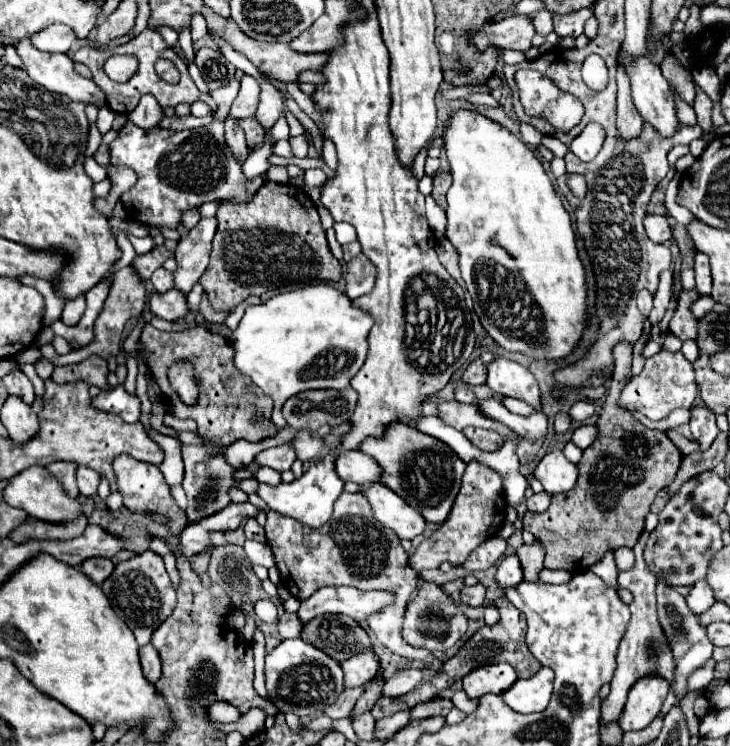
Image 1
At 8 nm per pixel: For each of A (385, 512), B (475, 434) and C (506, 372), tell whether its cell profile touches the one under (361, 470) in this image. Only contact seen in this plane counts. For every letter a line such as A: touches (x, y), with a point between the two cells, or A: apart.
A: touches (369, 483)
B: apart
C: apart

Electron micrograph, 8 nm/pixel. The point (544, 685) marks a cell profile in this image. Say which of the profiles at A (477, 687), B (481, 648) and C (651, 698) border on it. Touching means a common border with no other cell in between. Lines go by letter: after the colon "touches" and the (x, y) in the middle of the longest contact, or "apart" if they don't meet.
A: touches (508, 688)
B: touches (532, 676)
C: apart

